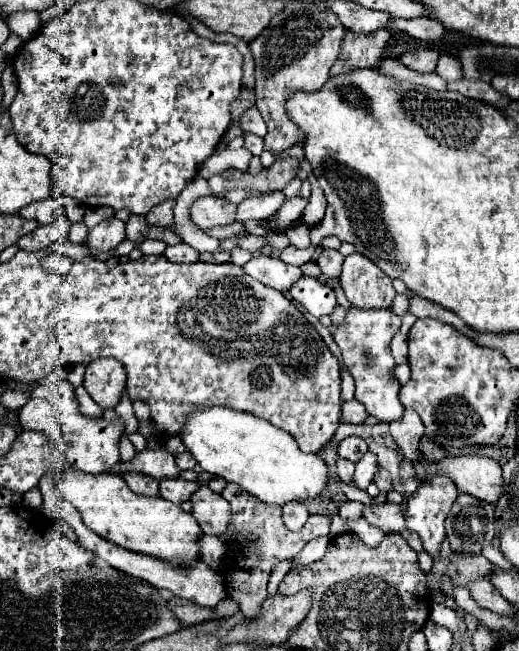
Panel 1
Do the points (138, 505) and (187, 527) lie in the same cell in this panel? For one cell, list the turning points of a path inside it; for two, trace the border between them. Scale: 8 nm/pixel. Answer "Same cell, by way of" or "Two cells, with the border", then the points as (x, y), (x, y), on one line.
Same cell, by way of (163, 525)

